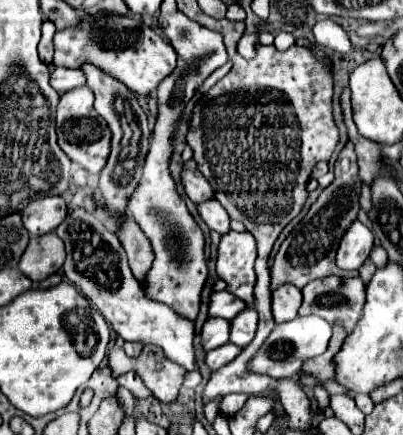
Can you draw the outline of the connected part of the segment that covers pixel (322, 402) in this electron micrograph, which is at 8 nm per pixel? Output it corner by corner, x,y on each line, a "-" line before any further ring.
315,386
313,394
315,394
315,400
317,400
317,416
323,418
323,410
329,406
329,394
321,386

